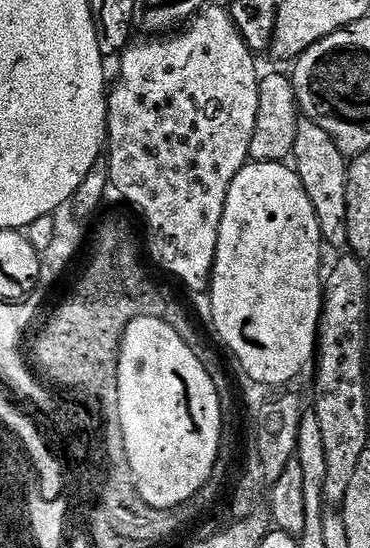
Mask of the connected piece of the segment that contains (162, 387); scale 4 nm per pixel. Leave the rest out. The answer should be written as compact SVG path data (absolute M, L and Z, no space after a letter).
M133 319L123 333L123 342L119 344L117 391L125 451L129 455L129 467L133 467L133 479L141 499L158 509L172 509L202 493L203 486L212 480L211 472L219 461L219 444L225 438L225 422L217 387L190 343L161 319Z

